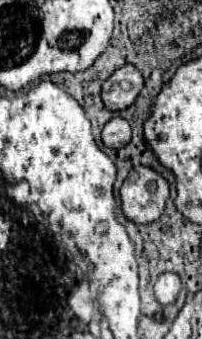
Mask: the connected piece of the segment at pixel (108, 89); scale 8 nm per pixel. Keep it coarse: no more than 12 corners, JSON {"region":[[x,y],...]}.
{"region":[[134,65],[116,69],[102,83],[108,111],[130,107],[144,87]]}

